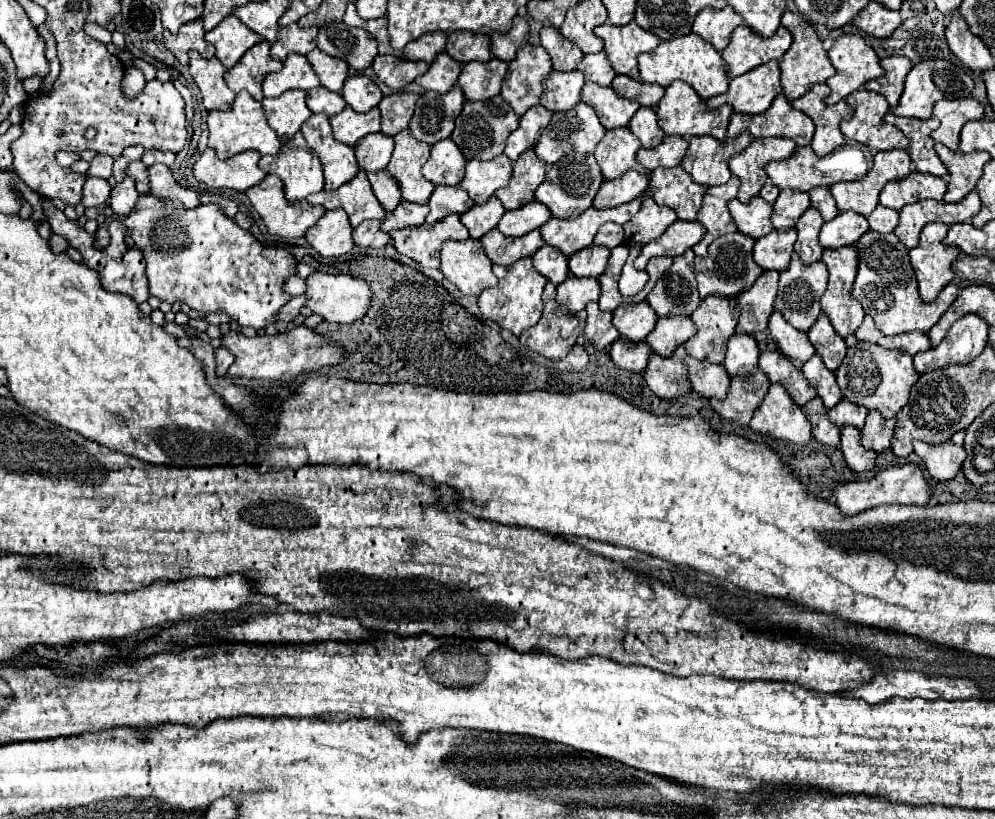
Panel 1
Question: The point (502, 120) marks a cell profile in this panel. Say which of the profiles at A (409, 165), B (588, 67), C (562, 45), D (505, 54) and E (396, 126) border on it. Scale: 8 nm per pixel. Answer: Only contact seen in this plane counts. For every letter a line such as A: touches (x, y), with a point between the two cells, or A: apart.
A: apart
B: apart
C: apart
D: apart
E: apart

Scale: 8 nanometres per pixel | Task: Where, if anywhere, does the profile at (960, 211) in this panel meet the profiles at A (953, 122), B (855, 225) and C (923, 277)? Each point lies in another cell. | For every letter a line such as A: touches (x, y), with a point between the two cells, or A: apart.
A: apart
B: apart
C: touches (924, 226)

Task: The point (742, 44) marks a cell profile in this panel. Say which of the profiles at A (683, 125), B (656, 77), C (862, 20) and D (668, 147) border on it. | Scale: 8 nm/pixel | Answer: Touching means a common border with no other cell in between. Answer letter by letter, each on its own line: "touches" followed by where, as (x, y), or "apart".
A: apart
B: touches (724, 66)
C: apart
D: apart

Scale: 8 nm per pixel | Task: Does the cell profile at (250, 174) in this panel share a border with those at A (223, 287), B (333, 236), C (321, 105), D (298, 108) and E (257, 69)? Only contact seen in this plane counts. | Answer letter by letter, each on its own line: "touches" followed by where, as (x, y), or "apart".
A: apart
B: apart
C: apart
D: apart
E: apart

